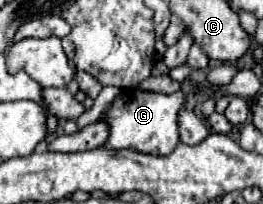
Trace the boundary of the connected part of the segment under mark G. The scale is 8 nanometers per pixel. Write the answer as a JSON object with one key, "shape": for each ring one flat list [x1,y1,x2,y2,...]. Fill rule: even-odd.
{"shape":[[123,89,111,103,103,119,111,123,111,139,107,147,139,147,139,151,151,151,151,155,169,155,179,143,177,113,185,105,185,93,147,93,139,89]]}

